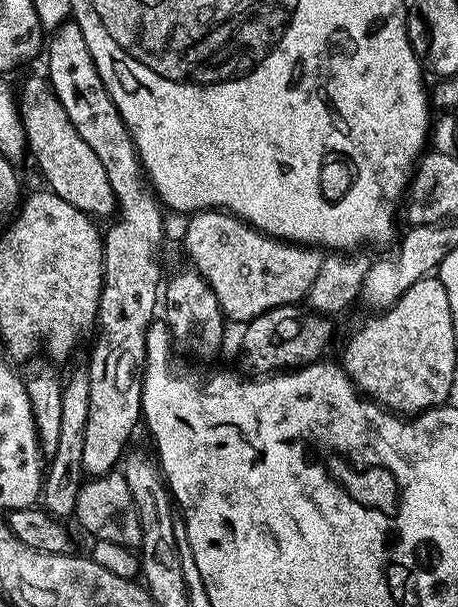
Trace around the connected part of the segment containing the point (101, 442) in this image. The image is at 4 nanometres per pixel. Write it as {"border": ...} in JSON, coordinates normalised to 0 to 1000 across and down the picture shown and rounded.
{"border":[[[162,35],[135,38],[133,43],[118,46],[109,53],[107,63],[98,71],[98,91],[103,84],[103,119],[98,129],[111,140],[124,166],[133,166],[133,173],[142,180],[142,186],[151,193],[151,199],[159,206],[159,213],[168,213],[168,219],[177,226],[177,232],[186,232],[186,239],[194,239],[194,245],[203,245],[203,252],[212,252],[212,265],[221,265],[223,275],[229,278],[231,290],[238,292],[238,305],[247,308],[251,320],[253,349],[240,362],[242,376],[229,381],[225,387],[225,473],[216,479],[216,522],[212,527],[212,544],[207,552],[207,573],[199,578],[199,593],[186,600],[186,610],[194,621],[194,694],[186,694],[186,735],[177,740],[177,759],[181,761],[181,776],[192,784],[205,786],[212,783],[234,783],[242,776],[253,774],[262,768],[264,758],[271,755],[273,745],[279,741],[277,722],[295,710],[295,702],[306,702],[312,675],[308,674],[308,647],[312,646],[312,596],[321,591],[321,545],[332,535],[338,519],[338,498],[345,501],[352,493],[352,453],[347,460],[347,405],[356,400],[356,354],[360,356],[358,343],[352,339],[341,320],[330,313],[314,287],[310,273],[303,267],[303,255],[295,250],[295,236],[286,231],[286,221],[277,217],[273,199],[260,191],[260,181],[247,173],[247,166],[238,160],[238,153],[229,147],[229,140],[221,133],[221,127],[212,120],[212,114],[203,107],[203,94],[194,87],[194,74],[186,74],[186,54],[177,54],[177,48]]]}

